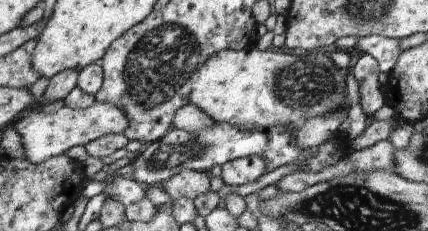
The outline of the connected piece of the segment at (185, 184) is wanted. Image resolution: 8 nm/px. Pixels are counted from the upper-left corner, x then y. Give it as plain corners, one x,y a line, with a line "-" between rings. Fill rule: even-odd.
186,169
168,179
162,185
162,189
173,200
181,199
182,197
194,200
198,195
204,195
204,193
208,193
211,190
210,179
211,176
208,177
206,172

